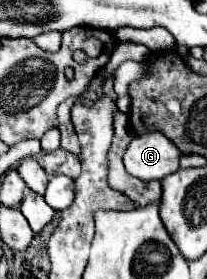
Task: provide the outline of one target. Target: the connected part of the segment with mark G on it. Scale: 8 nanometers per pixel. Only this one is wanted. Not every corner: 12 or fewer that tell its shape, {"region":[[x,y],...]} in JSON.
{"region":[[161,132],[131,140],[123,164],[141,180],[179,170],[181,152]]}

